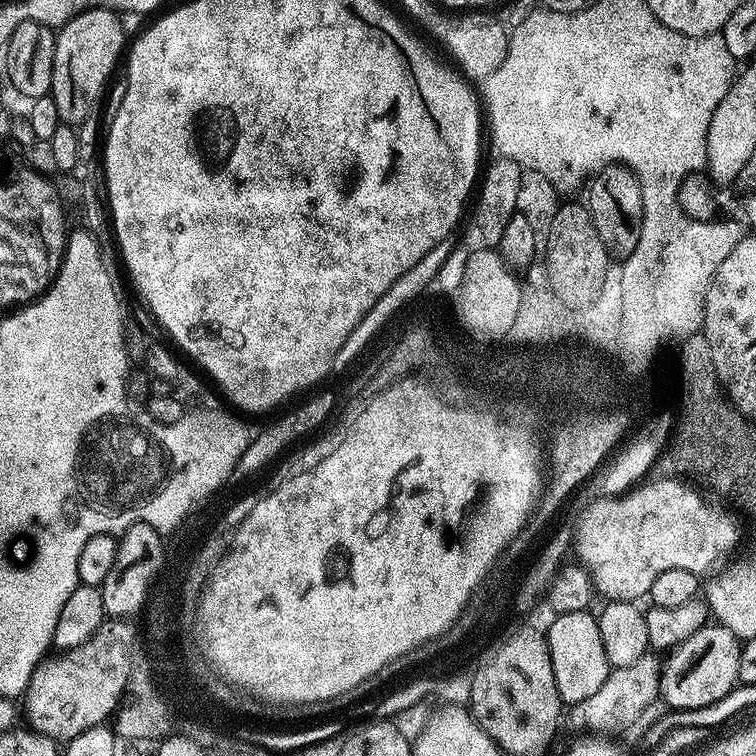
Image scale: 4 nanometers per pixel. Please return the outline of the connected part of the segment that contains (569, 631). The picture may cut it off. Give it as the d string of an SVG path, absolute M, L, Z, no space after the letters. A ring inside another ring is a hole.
M591 611L562 612L546 628L546 639L550 650L550 660L554 666L554 680L558 694L565 705L571 706L590 698L601 689L610 671L606 650L602 650L600 622Z

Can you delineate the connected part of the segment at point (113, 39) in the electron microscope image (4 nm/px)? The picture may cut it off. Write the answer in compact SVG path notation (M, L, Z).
M91 8L78 14L65 28L56 32L56 49L54 50L54 70L52 71L52 91L50 93L54 106L58 106L61 121L79 126L87 116L93 115L96 99L104 92L104 83L112 76L116 68L116 59L121 59L125 51L124 28L120 25L121 17L111 8Z

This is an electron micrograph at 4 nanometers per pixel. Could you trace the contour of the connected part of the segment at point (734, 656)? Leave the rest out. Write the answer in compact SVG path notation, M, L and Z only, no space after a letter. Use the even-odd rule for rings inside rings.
M712 622L707 626L699 628L686 642L682 642L677 648L671 649L668 662L663 663L659 681L659 695L666 702L669 709L678 708L700 708L710 706L718 702L724 695L730 694L738 684L738 662L740 661L741 641L729 628Z

